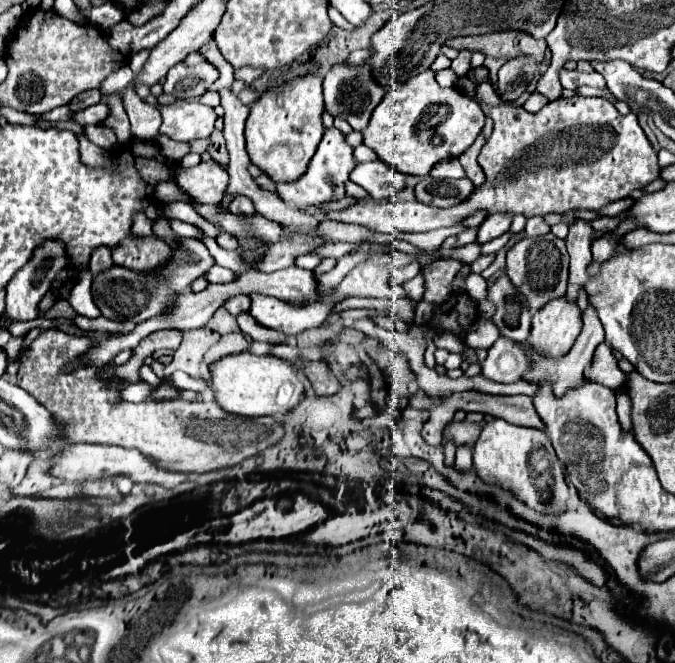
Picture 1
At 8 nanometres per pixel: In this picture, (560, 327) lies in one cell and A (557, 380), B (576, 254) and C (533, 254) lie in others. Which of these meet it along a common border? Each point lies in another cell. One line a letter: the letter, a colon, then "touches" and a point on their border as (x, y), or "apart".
A: touches (566, 353)
B: touches (569, 300)
C: touches (547, 303)

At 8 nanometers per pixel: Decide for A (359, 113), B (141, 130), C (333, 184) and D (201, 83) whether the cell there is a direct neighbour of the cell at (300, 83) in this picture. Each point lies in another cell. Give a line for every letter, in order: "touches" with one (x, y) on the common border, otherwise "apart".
A: touches (322, 93)
B: apart
C: touches (308, 163)
D: apart

